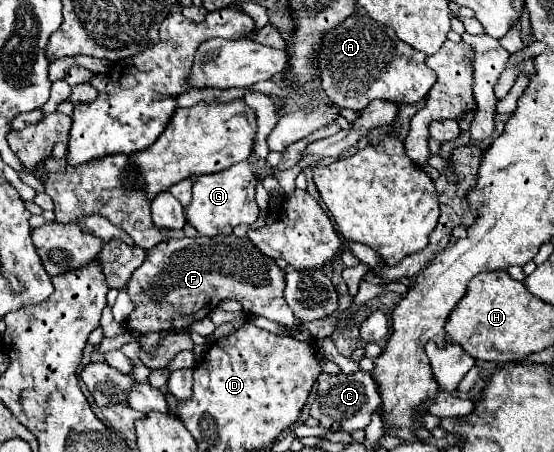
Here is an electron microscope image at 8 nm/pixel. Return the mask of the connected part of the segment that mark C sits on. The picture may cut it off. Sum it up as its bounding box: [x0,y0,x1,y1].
[310,371,380,433]

